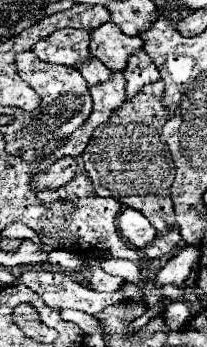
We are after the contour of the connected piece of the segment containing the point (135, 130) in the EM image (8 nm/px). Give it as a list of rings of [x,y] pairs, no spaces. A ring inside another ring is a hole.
[[[163,79],[143,87],[135,99],[125,99],[123,107],[117,107],[107,123],[101,123],[89,145],[83,151],[85,171],[93,181],[95,193],[101,197],[113,197],[119,203],[141,211],[151,225],[157,229],[155,241],[141,247],[147,257],[171,255],[179,243],[179,227],[175,221],[173,201],[169,197],[169,187],[175,177],[173,159],[169,147],[163,139],[163,123],[167,121],[167,109],[163,107]]]

